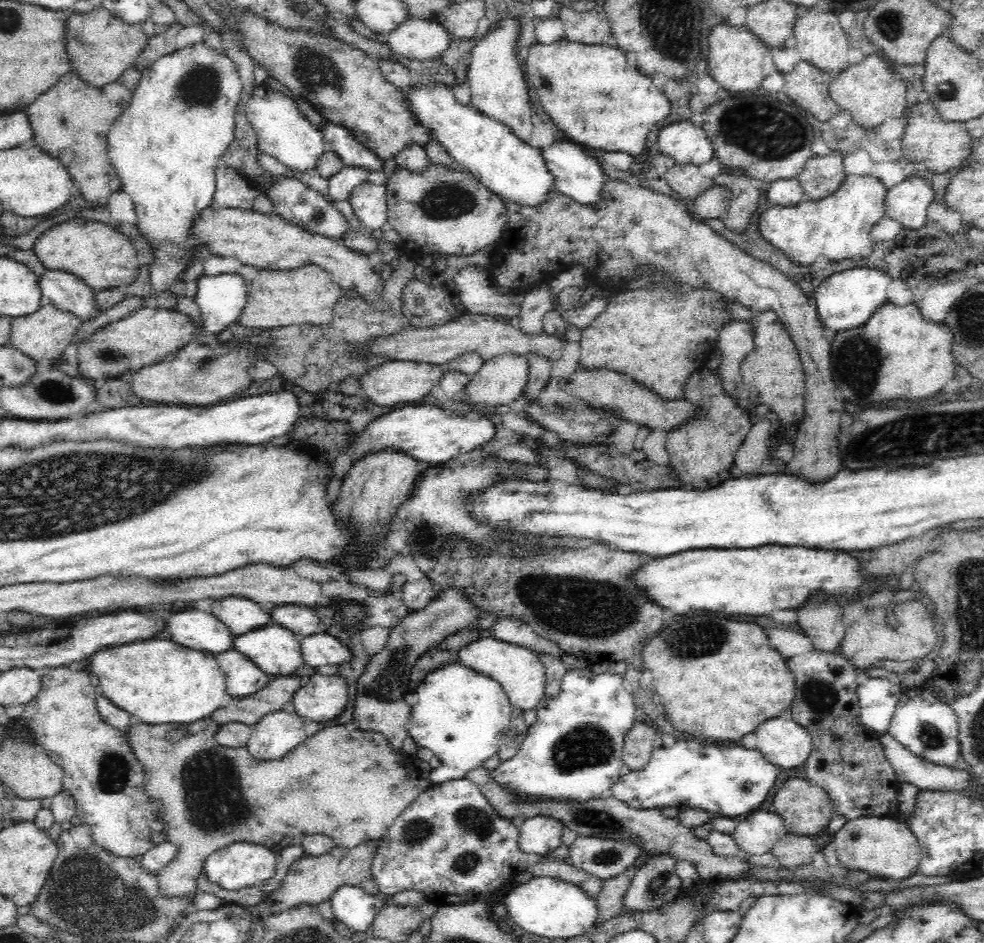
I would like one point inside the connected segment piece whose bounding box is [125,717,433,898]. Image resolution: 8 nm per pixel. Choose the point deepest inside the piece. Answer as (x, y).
(351, 786)

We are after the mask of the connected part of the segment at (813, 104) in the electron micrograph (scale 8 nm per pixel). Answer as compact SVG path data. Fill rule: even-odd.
M799 59L792 72L781 73L784 89L788 98L810 113L815 121L831 122L839 111L839 106L829 95L830 82L833 80L828 72L808 60Z

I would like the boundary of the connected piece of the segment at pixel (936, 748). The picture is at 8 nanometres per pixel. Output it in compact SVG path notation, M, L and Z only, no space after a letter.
M922 687L904 688L891 717L888 733L925 761L950 768L962 768L959 764L959 740L957 716L948 703L942 704L930 690Z

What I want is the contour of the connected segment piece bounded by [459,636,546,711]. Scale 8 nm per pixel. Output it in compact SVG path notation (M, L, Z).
M494 637L480 638L464 646L459 652L459 663L478 673L497 680L513 708L527 711L535 708L545 695L546 670L540 657L532 650Z

